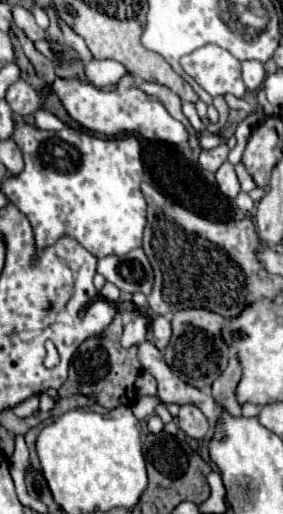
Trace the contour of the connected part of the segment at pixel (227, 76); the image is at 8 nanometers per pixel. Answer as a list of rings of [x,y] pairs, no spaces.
[[[205,45],[181,59],[181,67],[191,75],[211,97],[233,93],[245,95],[241,79],[241,63],[217,45]]]

